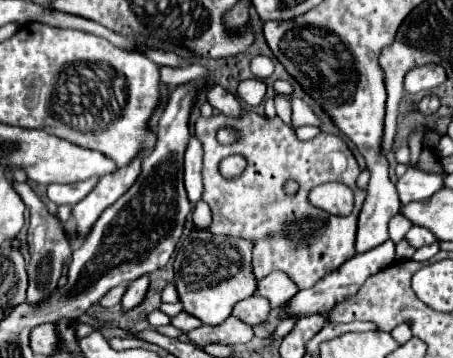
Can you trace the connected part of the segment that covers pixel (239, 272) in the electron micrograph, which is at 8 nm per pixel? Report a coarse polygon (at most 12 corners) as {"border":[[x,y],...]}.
{"border":[[193,230],[175,256],[183,310],[225,322],[257,292],[253,242]]}

